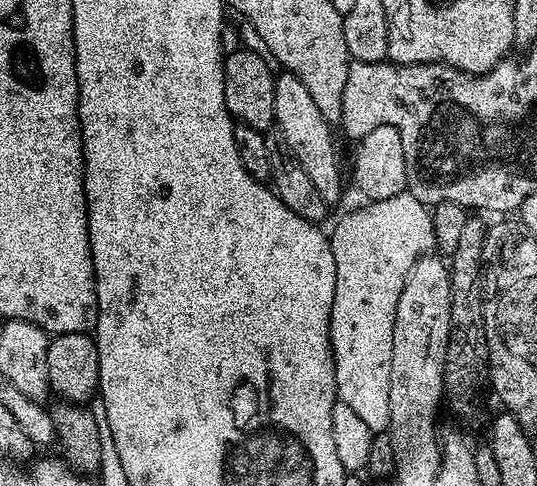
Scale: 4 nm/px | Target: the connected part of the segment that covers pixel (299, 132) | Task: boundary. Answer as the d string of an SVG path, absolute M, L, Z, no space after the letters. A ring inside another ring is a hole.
M282 72L277 75L274 84L274 121L292 156L296 156L304 172L308 172L308 180L312 180L316 192L320 192L327 207L334 208L342 198L342 174L338 171L338 150L334 147L334 136L330 132L332 123L320 116L320 108L316 108L312 92L304 88L295 74Z

